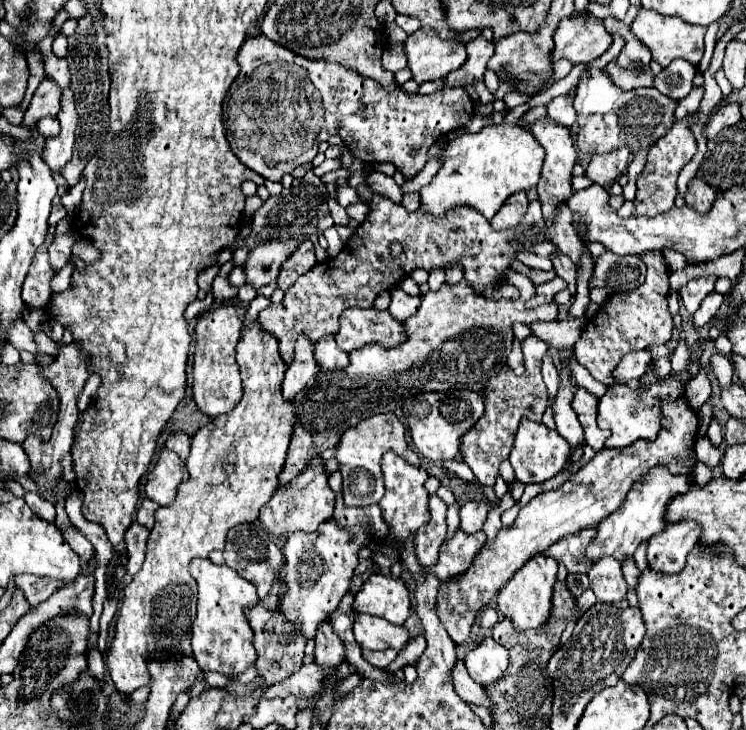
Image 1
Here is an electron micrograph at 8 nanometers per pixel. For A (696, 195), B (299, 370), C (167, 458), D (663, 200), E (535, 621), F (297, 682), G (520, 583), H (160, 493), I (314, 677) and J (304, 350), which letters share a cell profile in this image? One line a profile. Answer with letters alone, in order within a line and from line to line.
A
B J
C H
D
E G
F I

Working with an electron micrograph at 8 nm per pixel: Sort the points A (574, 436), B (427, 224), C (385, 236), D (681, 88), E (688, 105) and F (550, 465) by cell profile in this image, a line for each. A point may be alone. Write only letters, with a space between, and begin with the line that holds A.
A
B C
D
E
F

